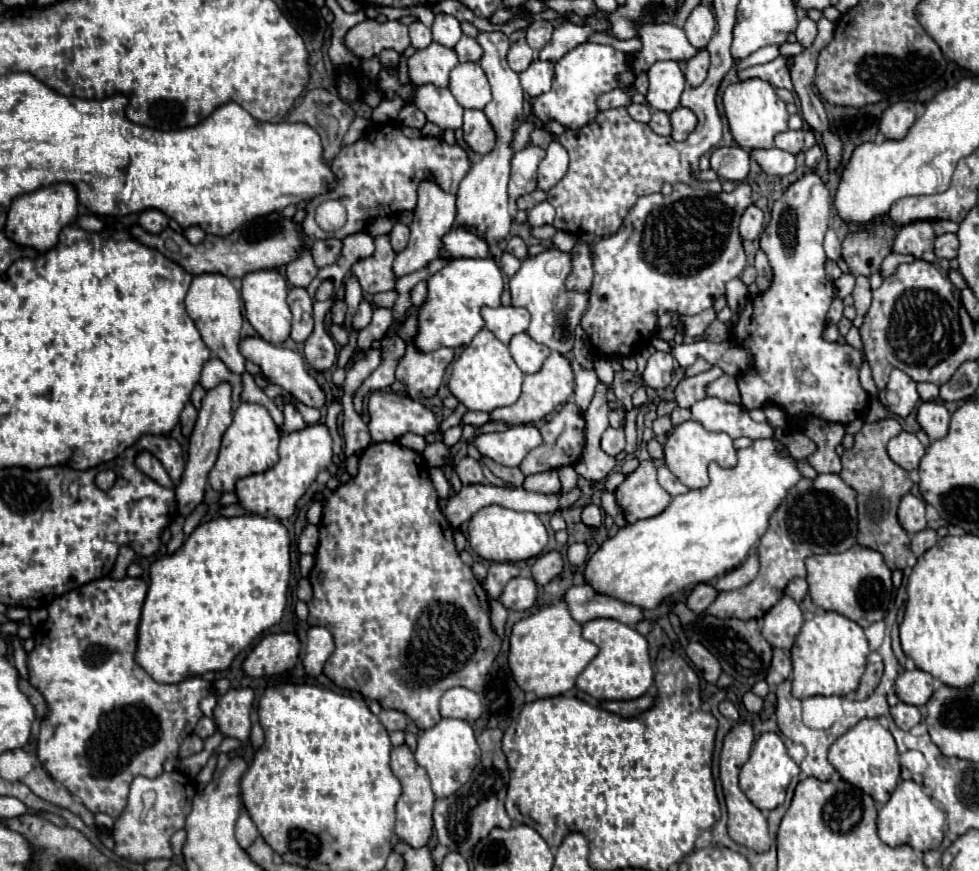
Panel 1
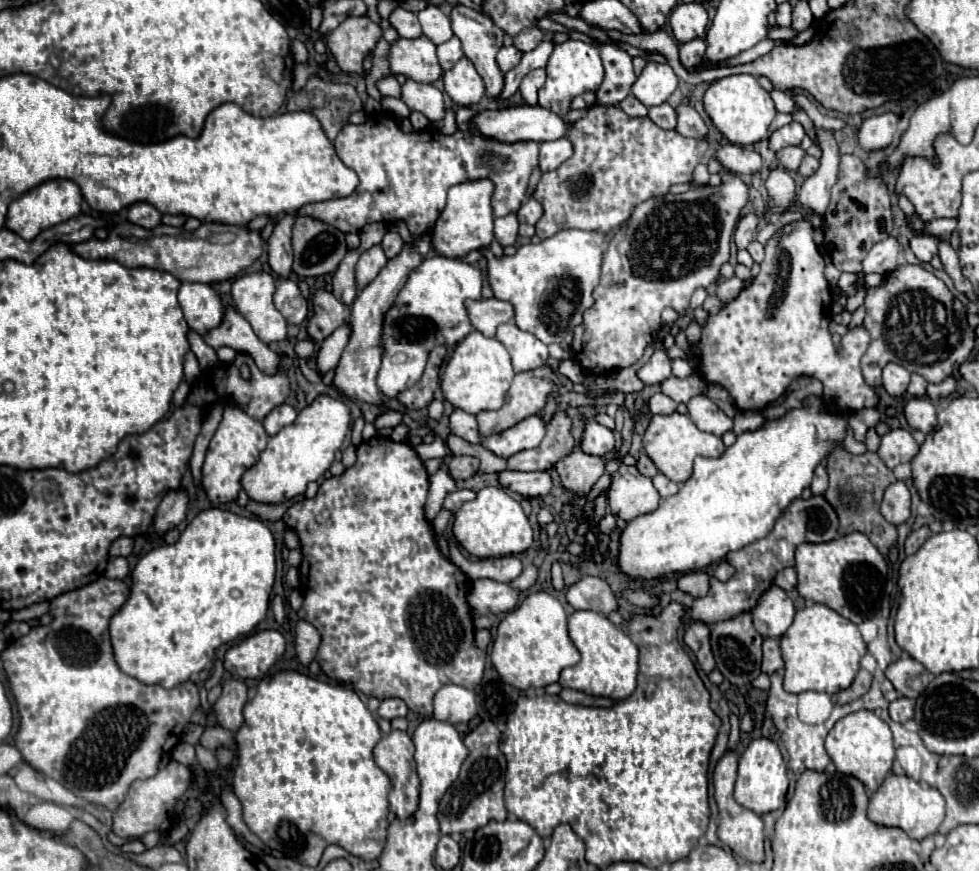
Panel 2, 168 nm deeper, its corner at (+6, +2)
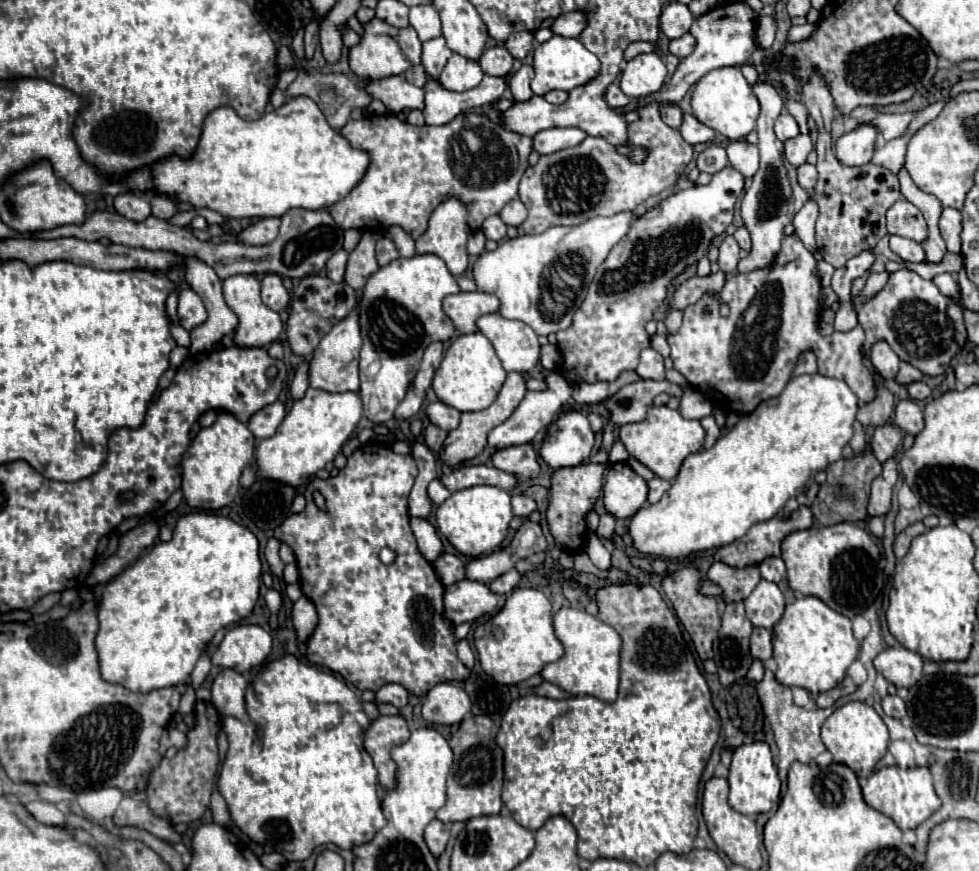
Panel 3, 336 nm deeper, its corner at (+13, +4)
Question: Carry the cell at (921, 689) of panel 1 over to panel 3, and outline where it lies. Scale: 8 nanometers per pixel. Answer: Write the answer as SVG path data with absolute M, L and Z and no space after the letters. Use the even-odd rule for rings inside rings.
M889 647L875 657L875 669L895 687L913 687L923 677L921 655L905 647Z

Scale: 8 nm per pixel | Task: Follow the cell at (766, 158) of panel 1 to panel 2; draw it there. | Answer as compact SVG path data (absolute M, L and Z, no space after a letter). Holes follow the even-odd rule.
M794 145L792 147L784 147L784 149L780 149L776 153L778 165L782 165L788 171L798 171L800 161L804 159L804 155L806 155L806 151L802 147L794 147Z

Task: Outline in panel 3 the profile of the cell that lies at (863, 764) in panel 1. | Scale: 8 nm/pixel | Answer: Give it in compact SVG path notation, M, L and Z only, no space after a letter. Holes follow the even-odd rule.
M851 701L845 703L843 707L837 707L831 713L831 717L823 723L821 741L827 747L827 751L833 755L835 763L843 763L851 767L857 777L867 777L871 775L871 771L875 771L879 759L883 759L887 753L889 731L871 705L861 701Z

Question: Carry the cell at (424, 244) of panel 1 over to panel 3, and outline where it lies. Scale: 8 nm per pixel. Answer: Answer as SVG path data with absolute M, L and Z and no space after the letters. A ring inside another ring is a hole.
M355 307L347 319L341 319L319 343L313 351L309 379L311 387L331 391L331 393L345 393L355 391L359 393L359 347L363 345L363 337L359 331L359 309Z

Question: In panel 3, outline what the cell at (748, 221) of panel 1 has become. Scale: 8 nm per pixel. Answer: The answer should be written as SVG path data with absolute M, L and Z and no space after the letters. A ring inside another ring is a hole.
M725 237L721 247L719 247L719 269L723 273L733 273L737 269L739 261L739 245L735 243L733 237Z

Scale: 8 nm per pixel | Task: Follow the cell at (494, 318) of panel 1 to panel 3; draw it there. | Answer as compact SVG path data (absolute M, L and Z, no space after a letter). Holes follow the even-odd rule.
M481 291L457 293L457 295L445 297L443 309L455 323L457 331L475 333L479 317L499 311L499 299L495 295L481 293Z

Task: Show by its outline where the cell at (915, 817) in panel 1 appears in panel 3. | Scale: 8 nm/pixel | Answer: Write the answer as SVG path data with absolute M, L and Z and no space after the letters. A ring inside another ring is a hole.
M883 767L877 769L863 787L863 799L869 807L877 809L879 813L891 817L901 831L917 829L923 821L927 821L939 807L941 801L933 791L933 779L927 767L915 769L899 769L899 767Z

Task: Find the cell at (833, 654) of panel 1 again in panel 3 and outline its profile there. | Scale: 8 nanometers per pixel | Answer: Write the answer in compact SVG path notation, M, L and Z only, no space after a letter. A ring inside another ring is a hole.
M799 597L785 607L783 617L773 627L773 659L777 663L775 677L781 685L803 687L813 695L835 689L849 665L857 659L859 641L853 637L851 621L829 609L817 597Z

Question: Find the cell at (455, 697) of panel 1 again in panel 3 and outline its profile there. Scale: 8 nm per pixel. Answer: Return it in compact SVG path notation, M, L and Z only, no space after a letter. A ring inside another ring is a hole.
M455 683L435 685L423 701L423 719L437 725L459 723L471 711L471 699Z

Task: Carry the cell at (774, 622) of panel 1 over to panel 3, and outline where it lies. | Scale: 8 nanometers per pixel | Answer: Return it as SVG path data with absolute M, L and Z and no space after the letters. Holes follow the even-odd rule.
M765 579L759 581L759 585L753 589L753 593L745 599L745 613L747 619L755 627L771 629L783 615L785 597L779 591L775 583L769 583Z

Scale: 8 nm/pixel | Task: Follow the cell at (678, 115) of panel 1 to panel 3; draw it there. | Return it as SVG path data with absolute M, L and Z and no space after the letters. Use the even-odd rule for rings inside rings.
M689 113L683 115L683 123L681 123L679 131L681 131L683 139L685 139L687 143L691 143L691 145L707 143L707 141L711 141L711 139L715 137L715 131L713 131L713 129L709 129L709 127L703 125L703 123L699 123L699 121L697 121L693 115L689 115Z

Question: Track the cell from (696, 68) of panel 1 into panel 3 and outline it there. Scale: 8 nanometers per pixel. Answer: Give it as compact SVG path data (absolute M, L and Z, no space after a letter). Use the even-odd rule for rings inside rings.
M685 33L683 37L673 39L673 41L669 43L669 51L671 51L673 55L677 55L679 59L687 57L687 55L693 51L693 47L695 47L695 39L693 39L691 33Z

